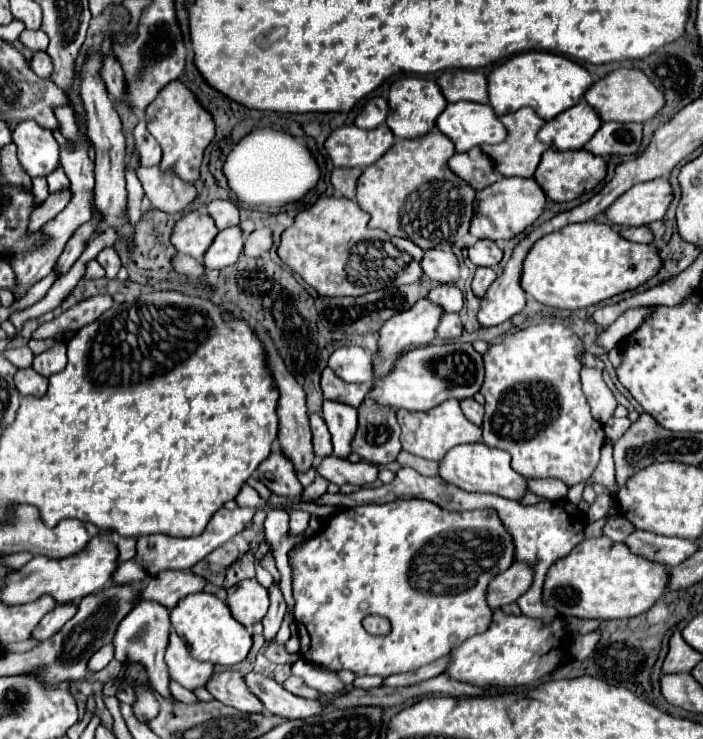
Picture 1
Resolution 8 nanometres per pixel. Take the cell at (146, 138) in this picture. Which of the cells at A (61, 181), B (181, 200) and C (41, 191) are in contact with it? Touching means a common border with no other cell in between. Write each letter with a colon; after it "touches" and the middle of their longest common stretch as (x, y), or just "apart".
A: apart
B: touches (148, 165)
C: apart

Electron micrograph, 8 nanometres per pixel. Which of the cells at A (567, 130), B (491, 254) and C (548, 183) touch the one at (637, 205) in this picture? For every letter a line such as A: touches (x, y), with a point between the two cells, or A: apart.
A: apart
B: apart
C: apart

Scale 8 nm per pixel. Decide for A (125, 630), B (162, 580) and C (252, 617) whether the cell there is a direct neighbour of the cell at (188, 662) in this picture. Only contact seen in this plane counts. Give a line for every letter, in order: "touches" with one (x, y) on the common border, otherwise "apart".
A: touches (164, 657)
B: apart
C: apart

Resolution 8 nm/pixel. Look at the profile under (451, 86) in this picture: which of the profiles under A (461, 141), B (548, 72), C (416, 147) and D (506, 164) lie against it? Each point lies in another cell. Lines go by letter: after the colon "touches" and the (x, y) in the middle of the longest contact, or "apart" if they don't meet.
A: touches (468, 100)
B: touches (486, 89)
C: apart
D: apart

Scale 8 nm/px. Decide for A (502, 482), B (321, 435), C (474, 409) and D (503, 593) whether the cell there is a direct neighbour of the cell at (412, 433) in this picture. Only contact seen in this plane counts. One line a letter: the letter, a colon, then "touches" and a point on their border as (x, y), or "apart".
A: touches (458, 445)
B: apart
C: touches (466, 416)
D: apart

